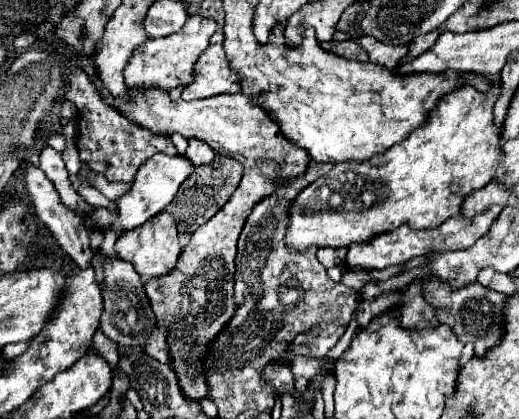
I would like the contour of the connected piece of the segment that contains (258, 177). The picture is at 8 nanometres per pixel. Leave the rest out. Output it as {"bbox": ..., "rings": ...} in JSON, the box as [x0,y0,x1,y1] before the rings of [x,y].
{"bbox":[80,55,294,399],"rings":[[[82,55],[80,59],[82,59],[84,71],[96,83],[102,97],[110,105],[126,113],[126,117],[130,117],[132,121],[142,123],[142,127],[148,127],[158,135],[180,133],[186,139],[194,137],[208,143],[214,151],[222,147],[224,155],[232,159],[240,159],[240,163],[244,165],[244,177],[238,189],[208,223],[204,223],[192,233],[190,243],[180,253],[176,271],[170,275],[152,279],[152,285],[150,285],[152,303],[162,305],[160,315],[172,315],[156,321],[158,325],[168,327],[170,351],[176,361],[172,369],[180,379],[180,387],[184,389],[184,395],[192,399],[202,399],[208,395],[208,387],[206,387],[202,369],[198,369],[198,361],[202,359],[204,349],[212,341],[214,333],[218,333],[222,325],[230,321],[230,315],[234,315],[234,307],[236,307],[232,299],[236,241],[242,233],[242,227],[252,207],[286,183],[286,179],[282,177],[282,165],[276,159],[286,159],[290,149],[294,149],[294,143],[284,137],[284,133],[280,131],[280,125],[268,115],[268,111],[256,105],[244,93],[234,93],[234,95],[226,93],[226,95],[200,99],[200,101],[184,101],[184,99],[172,101],[170,95],[164,91],[150,91],[150,95],[134,95],[134,91],[130,91],[130,103],[114,103],[114,99],[110,99],[110,95],[102,91],[102,85],[98,85],[90,57]]]}

